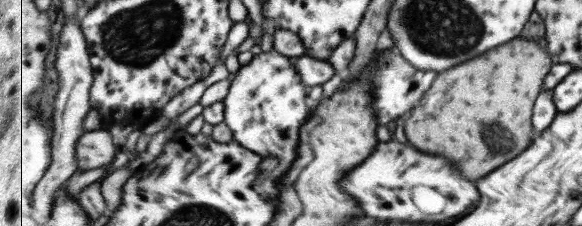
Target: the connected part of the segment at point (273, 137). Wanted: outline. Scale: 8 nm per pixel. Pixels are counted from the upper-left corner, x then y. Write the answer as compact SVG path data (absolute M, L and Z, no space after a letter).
M272 48L269 52L255 54L254 58L244 66L240 66L235 73L235 77L229 86L228 93L223 99L225 104L225 123L234 133L234 140L243 147L257 152L265 158L279 159L279 166L273 173L275 178L279 174L285 174L291 171L297 163L297 147L299 147L299 133L302 133L303 127L310 121L310 115L313 114L311 106L306 103L309 98L309 86L302 82L301 71L298 71L297 64L289 55L283 55L282 52Z

